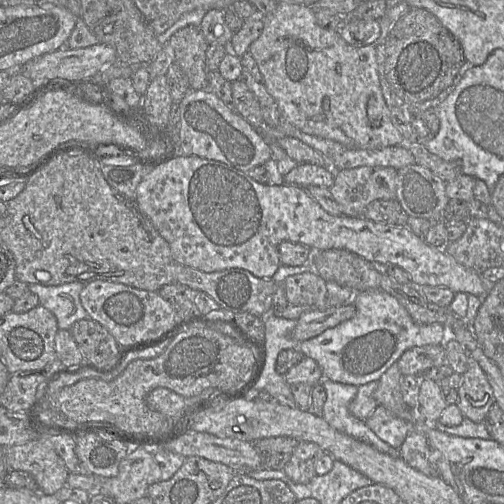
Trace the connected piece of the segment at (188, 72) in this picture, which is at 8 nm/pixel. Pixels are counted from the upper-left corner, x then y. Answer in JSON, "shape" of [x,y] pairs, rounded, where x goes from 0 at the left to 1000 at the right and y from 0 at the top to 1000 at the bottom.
{"shape":[[[373,50],[351,60],[333,79],[349,123],[373,157],[377,179],[411,171],[409,101],[413,85],[397,52]]]}

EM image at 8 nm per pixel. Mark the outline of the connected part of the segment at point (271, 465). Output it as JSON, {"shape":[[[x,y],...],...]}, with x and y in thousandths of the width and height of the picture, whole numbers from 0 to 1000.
{"shape":[[[567,865],[524,869],[504,877],[520,913],[520,927],[542,933],[563,929],[591,881],[591,873]]]}

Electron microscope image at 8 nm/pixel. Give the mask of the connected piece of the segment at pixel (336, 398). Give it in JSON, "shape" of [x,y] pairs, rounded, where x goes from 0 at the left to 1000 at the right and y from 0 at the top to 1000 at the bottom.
{"shape":[[[639,754],[649,790],[641,806],[639,827],[669,855],[706,873],[740,885],[750,895],[790,905],[790,891],[756,873],[726,837],[702,827],[692,815],[692,802],[708,782],[710,768],[655,754]]]}

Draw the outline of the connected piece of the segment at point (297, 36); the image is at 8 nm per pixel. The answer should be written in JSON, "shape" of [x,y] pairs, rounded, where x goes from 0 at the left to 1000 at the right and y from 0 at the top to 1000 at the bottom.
{"shape":[[[554,2],[546,22],[522,32],[522,60],[514,73],[494,91],[494,103],[506,117],[522,151],[522,165],[534,187],[546,196],[562,234],[595,256],[599,262],[667,280],[685,292],[702,296],[750,298],[772,290],[802,288],[806,280],[776,240],[774,216],[758,187],[748,135],[748,91],[744,85],[720,93],[704,93],[677,73],[665,60],[651,60],[631,50],[623,20],[605,10],[575,8]]]}

